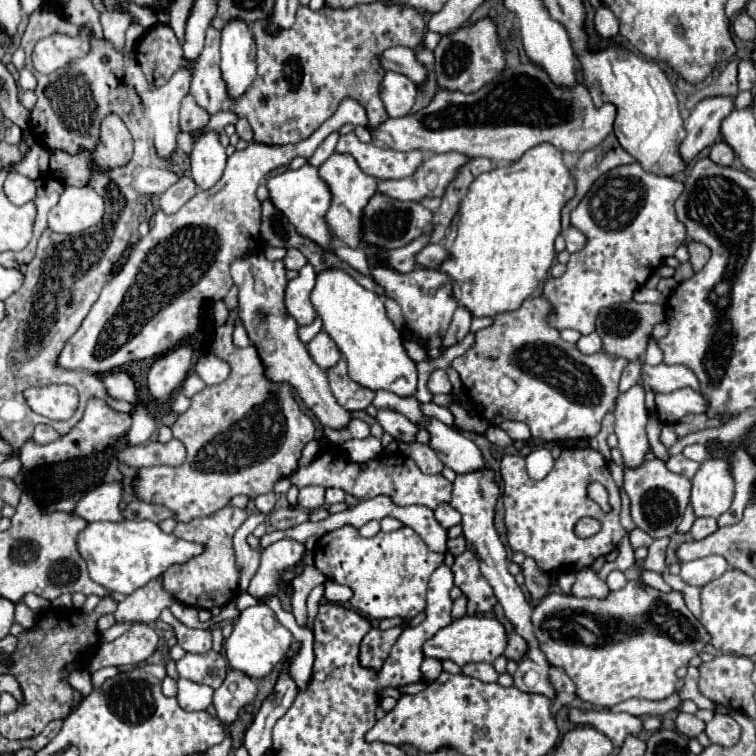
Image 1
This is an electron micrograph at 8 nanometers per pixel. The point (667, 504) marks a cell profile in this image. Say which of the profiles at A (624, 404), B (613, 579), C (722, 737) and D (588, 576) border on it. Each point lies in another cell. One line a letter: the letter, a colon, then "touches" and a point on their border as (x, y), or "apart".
A: touches (625, 463)
B: apart
C: apart
D: apart

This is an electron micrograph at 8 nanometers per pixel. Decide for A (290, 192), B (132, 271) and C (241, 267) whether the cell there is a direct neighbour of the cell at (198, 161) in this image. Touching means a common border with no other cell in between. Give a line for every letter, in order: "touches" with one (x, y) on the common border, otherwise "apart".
A: apart
B: touches (219, 179)
C: apart

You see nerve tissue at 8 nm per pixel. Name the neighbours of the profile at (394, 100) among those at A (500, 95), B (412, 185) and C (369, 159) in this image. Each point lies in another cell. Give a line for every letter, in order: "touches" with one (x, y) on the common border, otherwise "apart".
A: touches (400, 116)
B: apart
C: apart

